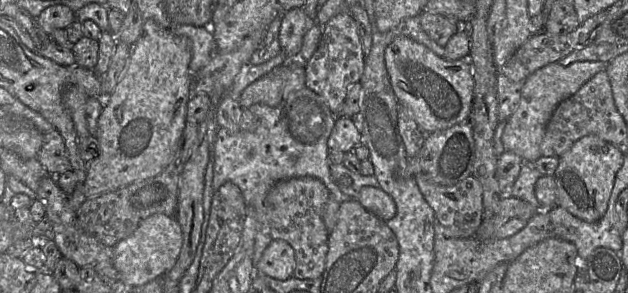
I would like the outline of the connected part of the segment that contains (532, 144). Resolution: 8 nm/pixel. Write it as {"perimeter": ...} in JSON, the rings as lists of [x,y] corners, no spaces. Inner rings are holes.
{"perimeter":[[[598,60],[577,61],[567,66],[554,62],[533,72],[527,78],[516,109],[503,129],[501,141],[505,151],[519,155],[524,161],[535,162],[540,158],[540,146],[545,129],[557,105],[574,95],[598,72],[606,71],[606,69],[607,63]]]}

